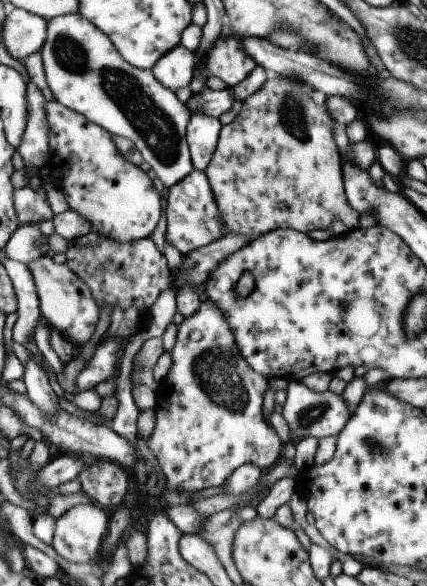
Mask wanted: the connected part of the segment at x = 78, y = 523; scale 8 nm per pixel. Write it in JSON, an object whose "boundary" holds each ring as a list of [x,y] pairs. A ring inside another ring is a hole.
{"boundary":[[[94,502],[79,504],[56,519],[53,548],[73,564],[91,562],[109,534],[109,515]]]}

